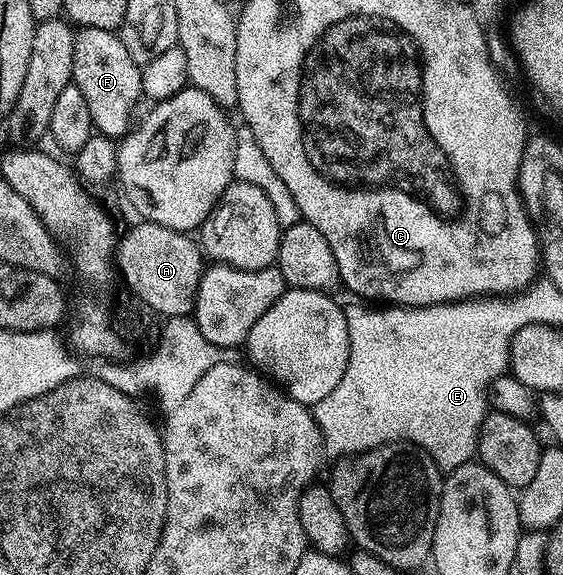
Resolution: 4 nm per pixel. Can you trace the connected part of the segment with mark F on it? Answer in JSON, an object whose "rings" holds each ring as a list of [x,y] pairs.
{"rings":[[[88,26],[75,30],[71,80],[85,95],[95,130],[102,137],[119,140],[132,129],[131,113],[144,97],[142,72],[133,56],[129,56],[129,48],[125,48],[116,31]]]}

